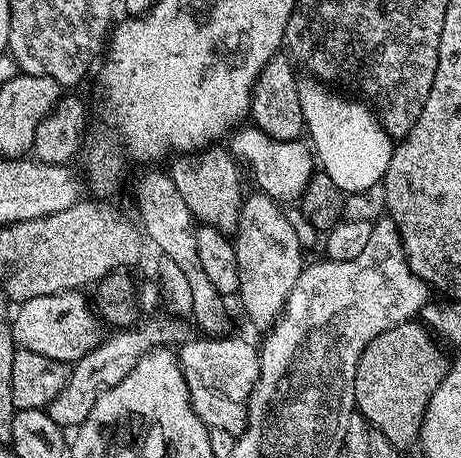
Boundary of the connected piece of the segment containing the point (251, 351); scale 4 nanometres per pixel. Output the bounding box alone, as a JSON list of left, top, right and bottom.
[177,337,259,436]

